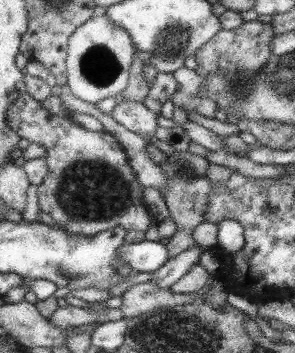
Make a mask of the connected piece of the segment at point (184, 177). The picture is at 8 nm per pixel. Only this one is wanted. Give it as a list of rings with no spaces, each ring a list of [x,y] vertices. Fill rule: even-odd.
[[[178,152],[174,156],[164,156],[164,160],[159,163],[158,167],[161,168],[161,172],[167,178],[167,181],[163,183],[163,186],[167,187],[163,189],[162,199],[166,204],[171,220],[175,223],[175,232],[168,238],[167,244],[164,245],[170,258],[196,244],[191,239],[191,231],[203,222],[203,214],[207,209],[207,197],[209,197],[209,191],[212,187],[205,177],[207,166],[209,166],[209,162],[206,158],[193,156],[189,152]]]

